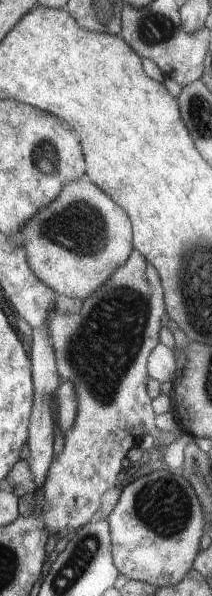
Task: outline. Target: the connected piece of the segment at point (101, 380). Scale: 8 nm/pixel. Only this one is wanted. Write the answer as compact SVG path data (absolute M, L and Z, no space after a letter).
M135 248L127 261L119 265L111 277L97 287L87 299L82 300L77 313L61 313L51 309L45 327L51 339L51 349L55 357L57 375L61 382L69 381L77 395L77 413L71 429L64 433L63 449L51 458L41 487L41 519L51 537L61 539L92 521L93 513L100 512L101 495L115 485L115 477L120 471L121 460L130 447L139 444L143 435L151 435L155 441L169 445L179 437L180 430L163 433L155 427L155 413L151 409L151 398L145 392L148 371L146 359L159 343L159 321L165 313L163 291L155 267Z

